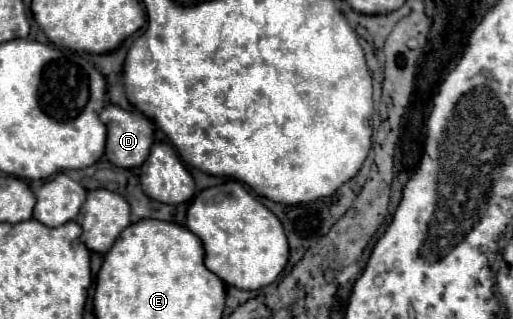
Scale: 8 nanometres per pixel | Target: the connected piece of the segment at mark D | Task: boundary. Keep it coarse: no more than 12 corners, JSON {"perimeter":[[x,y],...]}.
{"perimeter":[[104,106],[106,156],[142,166],[154,124],[142,112]]}

